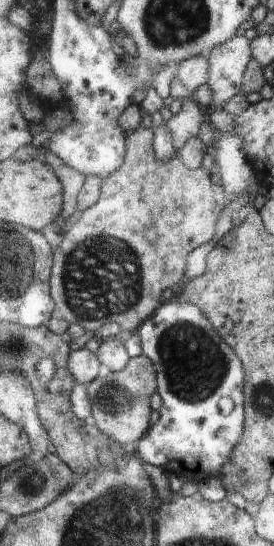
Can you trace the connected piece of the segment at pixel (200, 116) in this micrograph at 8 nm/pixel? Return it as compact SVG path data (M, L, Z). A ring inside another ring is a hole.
M186 99L181 110L173 114L165 123L171 132L173 147L179 150L189 138L197 137L199 128L205 121L207 121L207 116L203 107L192 99Z

